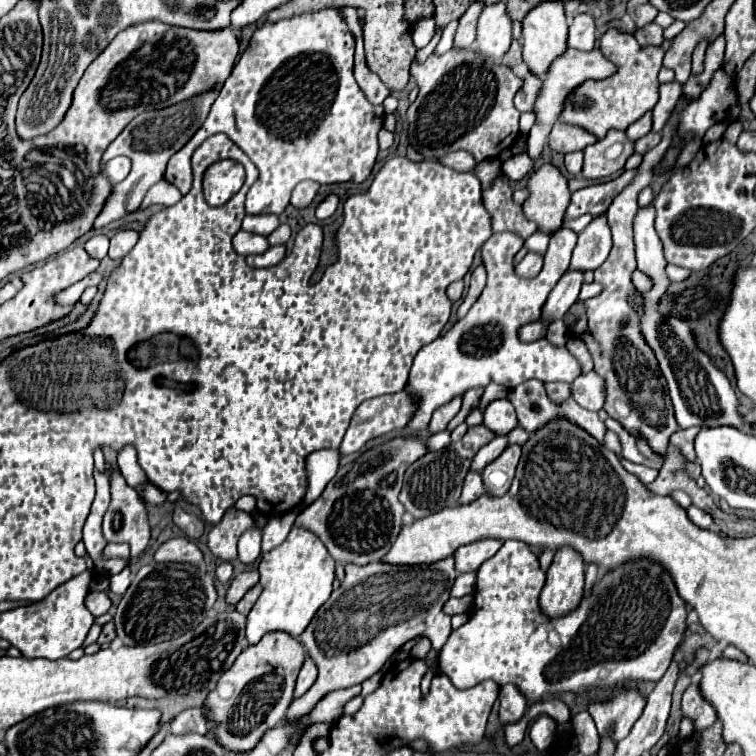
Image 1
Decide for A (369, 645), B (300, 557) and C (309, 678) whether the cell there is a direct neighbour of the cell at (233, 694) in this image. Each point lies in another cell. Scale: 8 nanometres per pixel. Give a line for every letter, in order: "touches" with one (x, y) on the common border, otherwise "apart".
A: touches (304, 646)
B: touches (275, 630)
C: touches (297, 676)

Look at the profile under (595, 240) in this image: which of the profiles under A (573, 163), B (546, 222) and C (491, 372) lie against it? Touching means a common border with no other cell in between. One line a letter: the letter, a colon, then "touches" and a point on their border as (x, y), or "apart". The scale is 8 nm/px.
A: apart
B: apart
C: touches (572, 252)

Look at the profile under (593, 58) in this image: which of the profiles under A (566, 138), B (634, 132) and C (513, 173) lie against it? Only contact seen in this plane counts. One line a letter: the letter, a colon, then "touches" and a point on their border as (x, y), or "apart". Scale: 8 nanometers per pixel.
A: touches (550, 132)
B: apart
C: touches (528, 154)

